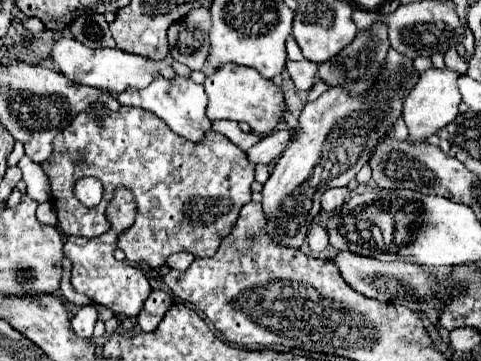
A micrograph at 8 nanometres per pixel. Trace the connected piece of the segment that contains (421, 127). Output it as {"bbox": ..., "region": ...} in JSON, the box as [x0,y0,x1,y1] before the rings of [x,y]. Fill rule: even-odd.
{"bbox":[402,66,462,142],"region":[[[432,66],[418,76],[418,84],[404,98],[404,106],[402,106],[402,118],[410,130],[410,140],[416,140],[416,142],[426,140],[436,130],[444,128],[448,122],[452,122],[456,118],[458,106],[462,102],[456,80],[458,80],[458,74],[454,70],[450,70],[448,66],[444,66],[442,70]]]}

